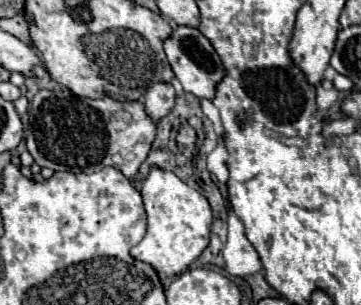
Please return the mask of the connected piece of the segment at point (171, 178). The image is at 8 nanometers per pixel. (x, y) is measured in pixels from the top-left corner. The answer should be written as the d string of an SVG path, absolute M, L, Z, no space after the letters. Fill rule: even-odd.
M158 168L150 170L140 194L144 198L144 210L148 214L148 230L146 236L130 250L130 254L136 260L150 264L160 274L178 276L194 260L198 260L198 256L208 246L212 208L198 190L184 184L176 174Z

